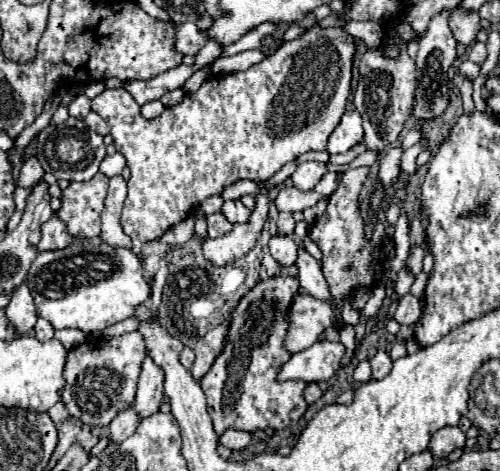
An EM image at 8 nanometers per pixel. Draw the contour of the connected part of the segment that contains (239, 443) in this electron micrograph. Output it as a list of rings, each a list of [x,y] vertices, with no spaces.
[[[224,432],[220,436],[220,444],[226,448],[232,448],[232,450],[242,450],[250,442],[250,438],[252,436],[248,432]]]

